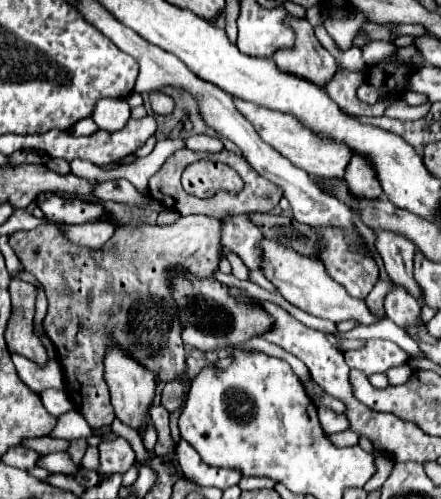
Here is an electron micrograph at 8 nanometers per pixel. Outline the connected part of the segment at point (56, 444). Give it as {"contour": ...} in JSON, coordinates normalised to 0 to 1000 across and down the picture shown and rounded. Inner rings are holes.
{"contour":[[[91,876],[91,880],[73,880],[73,884],[54,884],[54,896],[68,896],[77,904],[86,904],[91,912],[118,908],[118,904],[150,904],[159,884],[150,880],[113,880],[113,876]]]}

